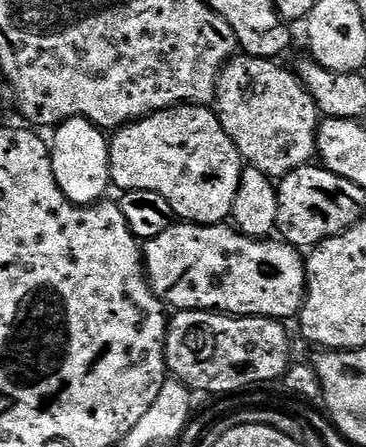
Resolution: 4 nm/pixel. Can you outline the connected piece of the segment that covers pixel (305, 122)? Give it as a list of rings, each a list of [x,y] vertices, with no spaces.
[[[236,56],[226,67],[217,95],[217,113],[221,128],[225,128],[229,140],[233,140],[239,157],[246,165],[265,172],[273,180],[284,178],[289,172],[308,165],[316,157],[321,121],[319,106],[311,99],[311,93],[292,71],[290,74],[285,67],[279,65],[283,64],[270,58]]]

